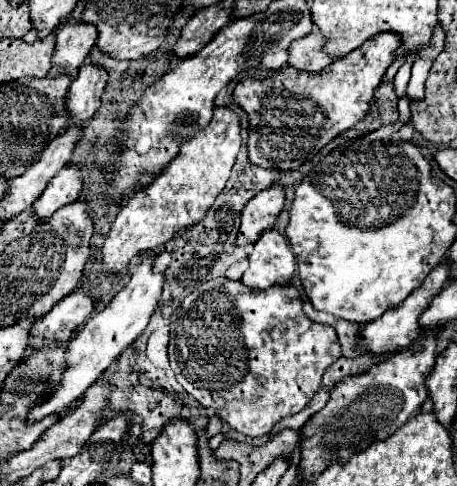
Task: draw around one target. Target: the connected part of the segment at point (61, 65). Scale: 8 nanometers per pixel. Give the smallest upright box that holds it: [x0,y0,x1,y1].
[49,19,97,79]

